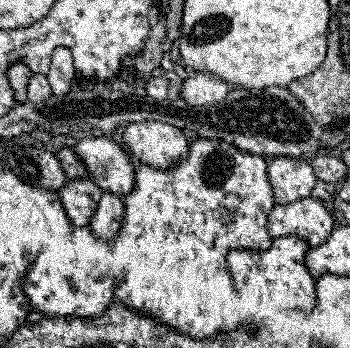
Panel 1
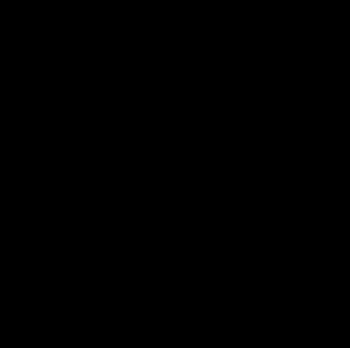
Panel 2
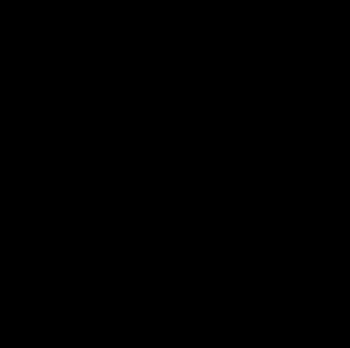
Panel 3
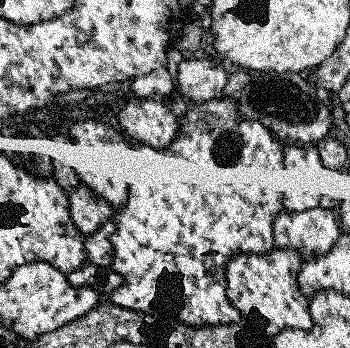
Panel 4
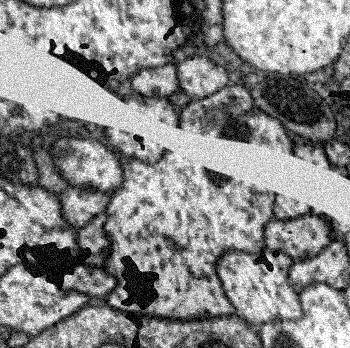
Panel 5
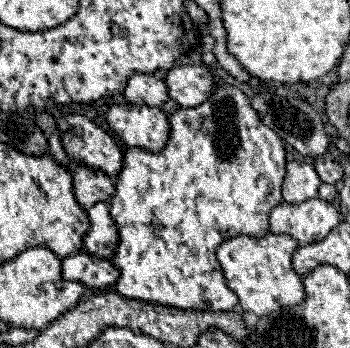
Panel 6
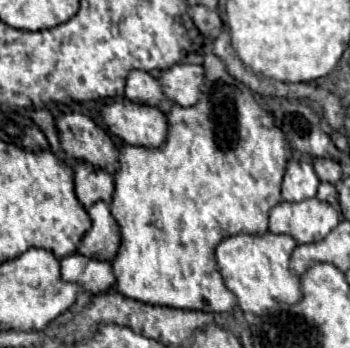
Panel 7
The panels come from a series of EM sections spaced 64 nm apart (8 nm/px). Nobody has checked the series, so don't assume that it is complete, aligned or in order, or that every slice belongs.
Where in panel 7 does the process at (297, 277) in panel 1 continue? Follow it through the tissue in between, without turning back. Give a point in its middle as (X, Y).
(254, 267)

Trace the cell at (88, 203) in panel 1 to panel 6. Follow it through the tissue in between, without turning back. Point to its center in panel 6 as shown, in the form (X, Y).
(90, 186)

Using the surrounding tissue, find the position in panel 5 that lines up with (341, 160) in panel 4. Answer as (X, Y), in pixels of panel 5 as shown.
(349, 158)

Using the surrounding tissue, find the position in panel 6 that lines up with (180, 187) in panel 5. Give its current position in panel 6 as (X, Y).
(186, 177)

